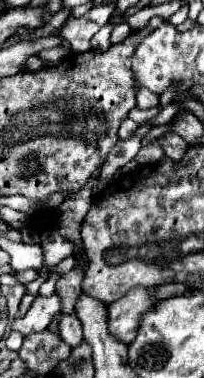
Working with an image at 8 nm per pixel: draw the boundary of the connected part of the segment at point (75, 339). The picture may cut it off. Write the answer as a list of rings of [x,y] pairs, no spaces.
[[[63,314],[61,324],[59,324],[59,336],[71,346],[79,346],[83,342],[83,330],[81,330],[81,322],[75,314]]]

